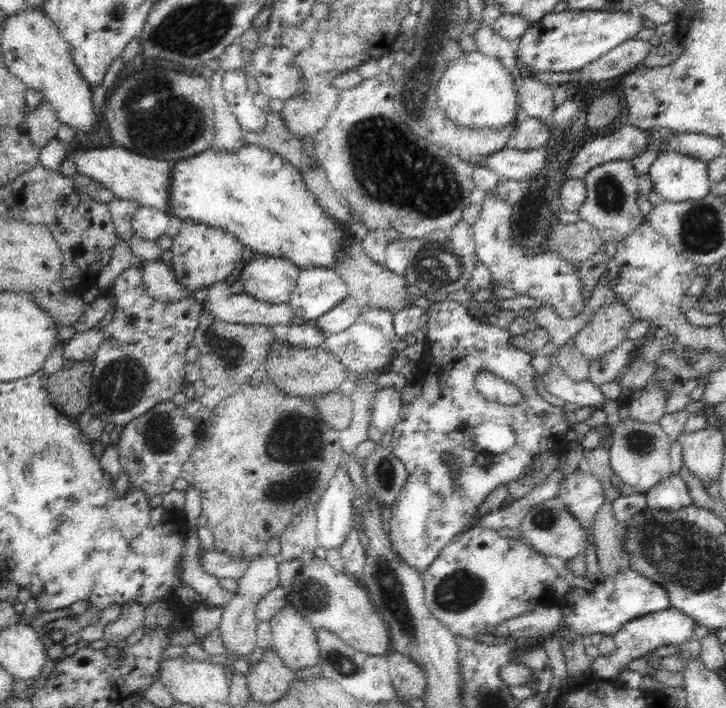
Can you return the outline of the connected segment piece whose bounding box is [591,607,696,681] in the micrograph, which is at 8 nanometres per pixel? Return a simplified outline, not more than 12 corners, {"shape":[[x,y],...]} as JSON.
{"shape":[[675,608],[620,627],[616,649],[591,664],[617,681],[629,662],[689,641],[695,622]]}

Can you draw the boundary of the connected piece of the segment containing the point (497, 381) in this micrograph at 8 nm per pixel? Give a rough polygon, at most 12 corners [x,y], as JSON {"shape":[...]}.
{"shape":[[488,371],[474,376],[482,398],[516,404],[517,386]]}

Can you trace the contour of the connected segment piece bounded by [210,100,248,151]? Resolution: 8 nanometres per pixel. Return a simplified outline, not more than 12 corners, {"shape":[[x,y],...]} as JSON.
{"shape":[[229,103],[216,104],[210,149],[235,151],[245,144],[243,128]]}

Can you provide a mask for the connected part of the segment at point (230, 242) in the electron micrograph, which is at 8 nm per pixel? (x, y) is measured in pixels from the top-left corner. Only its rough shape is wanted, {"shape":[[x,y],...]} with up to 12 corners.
{"shape":[[184,220],[172,272],[193,294],[223,280],[244,245],[221,228]]}

